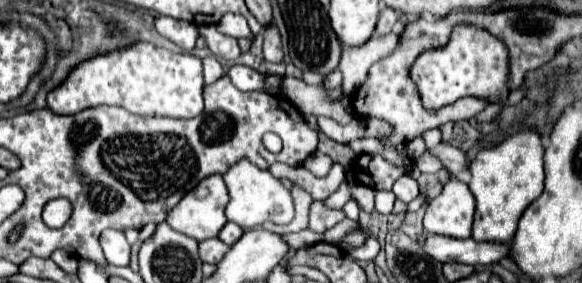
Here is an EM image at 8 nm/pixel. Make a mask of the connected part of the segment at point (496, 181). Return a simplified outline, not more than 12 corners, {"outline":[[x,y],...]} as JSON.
{"outline":[[522,131],[470,163],[472,237],[508,243],[544,189],[542,143]]}

